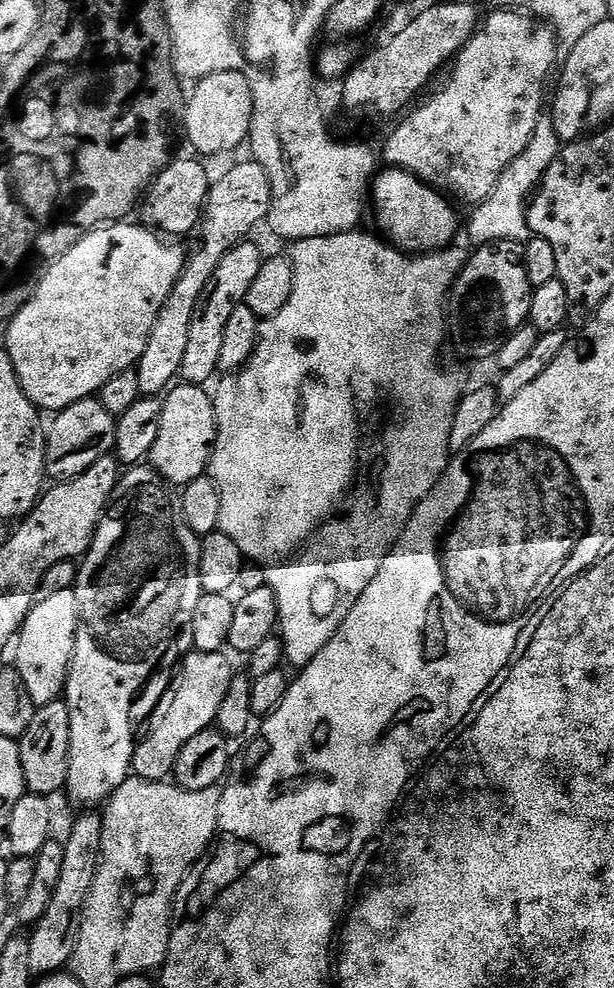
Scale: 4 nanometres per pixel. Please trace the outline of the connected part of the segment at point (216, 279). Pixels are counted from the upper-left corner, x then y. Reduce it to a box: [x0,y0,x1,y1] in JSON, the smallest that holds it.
[179,242,262,386]

